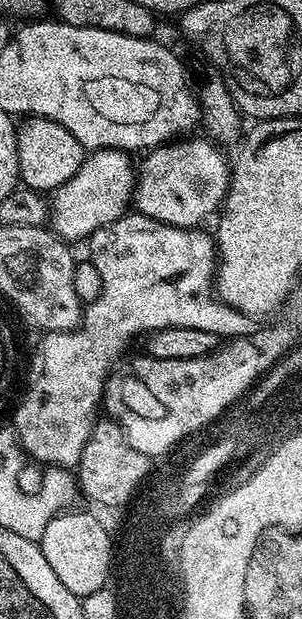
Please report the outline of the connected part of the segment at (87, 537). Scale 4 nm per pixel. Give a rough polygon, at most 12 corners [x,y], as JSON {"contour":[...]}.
{"contour":[[67,509],[38,545],[84,597],[108,586],[111,539],[95,515]]}

